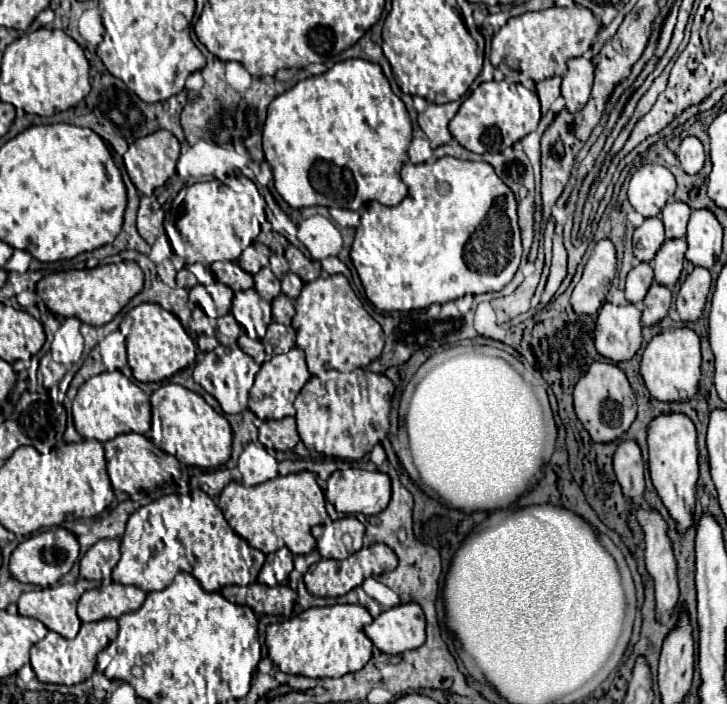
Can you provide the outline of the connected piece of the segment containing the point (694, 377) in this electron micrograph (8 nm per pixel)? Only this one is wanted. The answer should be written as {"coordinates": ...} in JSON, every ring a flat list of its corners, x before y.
{"coordinates":[[669,329,661,335,655,335,645,347,641,359,641,375,653,399,663,403,685,403,691,401,697,393,701,379,701,349,699,337,691,329]]}

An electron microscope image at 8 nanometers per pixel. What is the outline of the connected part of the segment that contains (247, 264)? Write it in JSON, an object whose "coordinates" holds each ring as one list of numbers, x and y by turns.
{"coordinates":[[251,243,243,253,241,257,237,259,237,263,241,265,241,269,245,269,247,273,255,275,259,269,267,267,269,265,269,247,263,245,263,243]]}

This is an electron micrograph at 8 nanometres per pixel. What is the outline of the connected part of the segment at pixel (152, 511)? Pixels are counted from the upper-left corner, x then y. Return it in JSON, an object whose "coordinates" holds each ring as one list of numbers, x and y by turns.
{"coordinates":[[191,489,188,494,170,494,151,501,145,507,139,507,127,521,125,535,121,539,121,559,113,567,113,581,123,585,135,585,149,591,165,589,177,571,191,573,205,591,221,591,227,585,249,585,257,579,261,567,265,563,265,553,251,547,243,537,239,537,229,523,225,521,221,509,213,503,209,495,201,489]]}

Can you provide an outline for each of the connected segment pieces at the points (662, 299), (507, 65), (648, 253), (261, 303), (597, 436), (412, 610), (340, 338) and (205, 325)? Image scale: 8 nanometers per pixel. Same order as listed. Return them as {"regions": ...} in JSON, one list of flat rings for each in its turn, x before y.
{"regions":[[[653,281,649,293,645,295,645,299,641,301,639,309,643,311,643,317,641,317,641,323,645,327,653,327,657,325,659,321,663,321,667,317,667,311,669,311,669,305,671,305,671,291,663,285,659,285,657,281]],[[581,5,523,13,519,17,511,17,492,38,489,59,493,67,503,71,505,77,529,87,529,79,537,83,553,75,563,77,567,71,567,59,583,55,591,47,599,29,599,19]],[[649,217,633,233,633,253,637,261,651,261,665,241,663,223,659,217]],[[254,288,234,293,231,313,252,339,263,338,272,322,271,303,261,299]],[[593,363,587,373,577,381,573,391,575,413,583,427,589,431,595,443,611,443,621,439,625,431,629,431,631,423,637,417,635,393,625,377,625,373,611,363]],[[417,603,397,605,365,627,365,635,383,653,399,655,425,643,425,615]],[[321,275,305,283,301,295,295,299,295,309,293,329,297,331,297,347,305,351,311,375,319,375,321,369,353,371,357,367,367,367,381,355,383,329,363,309,345,275]],[[197,304,191,315,190,330,197,334,213,336,215,334,214,320,217,318,208,317,203,309]]]}

